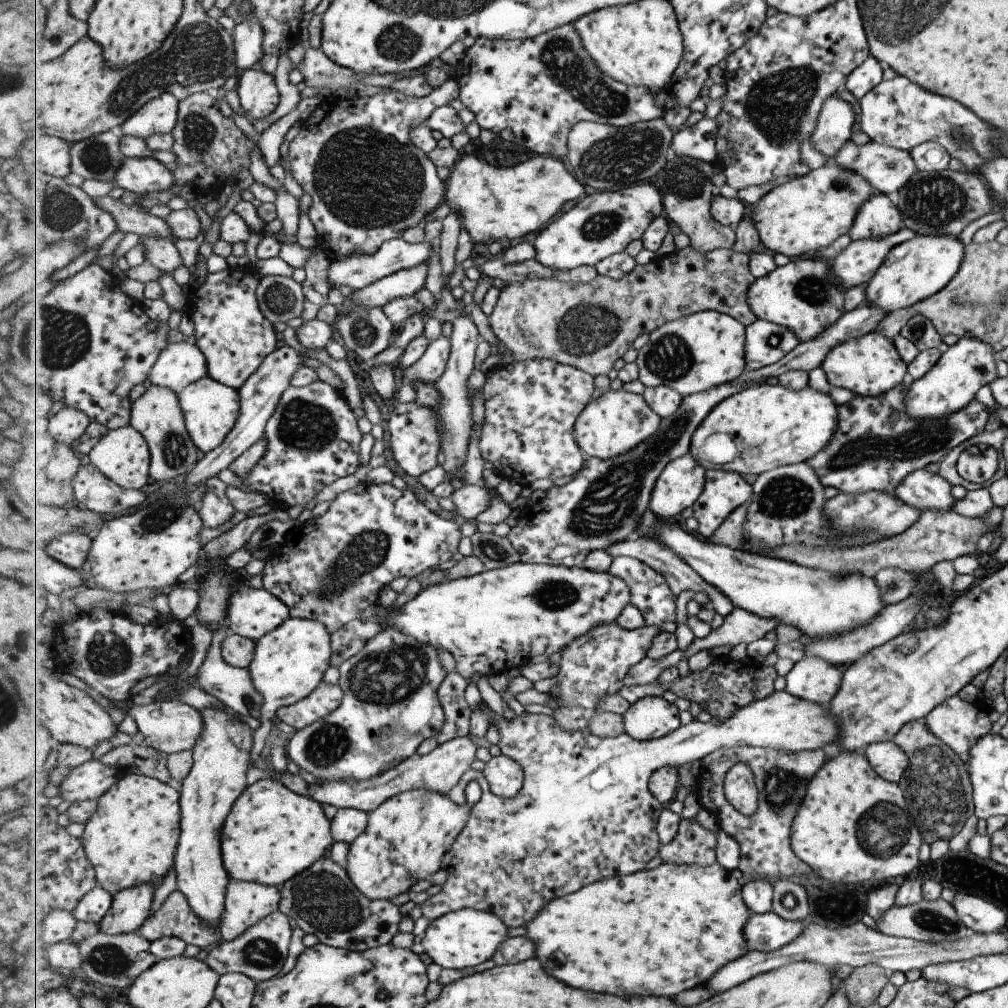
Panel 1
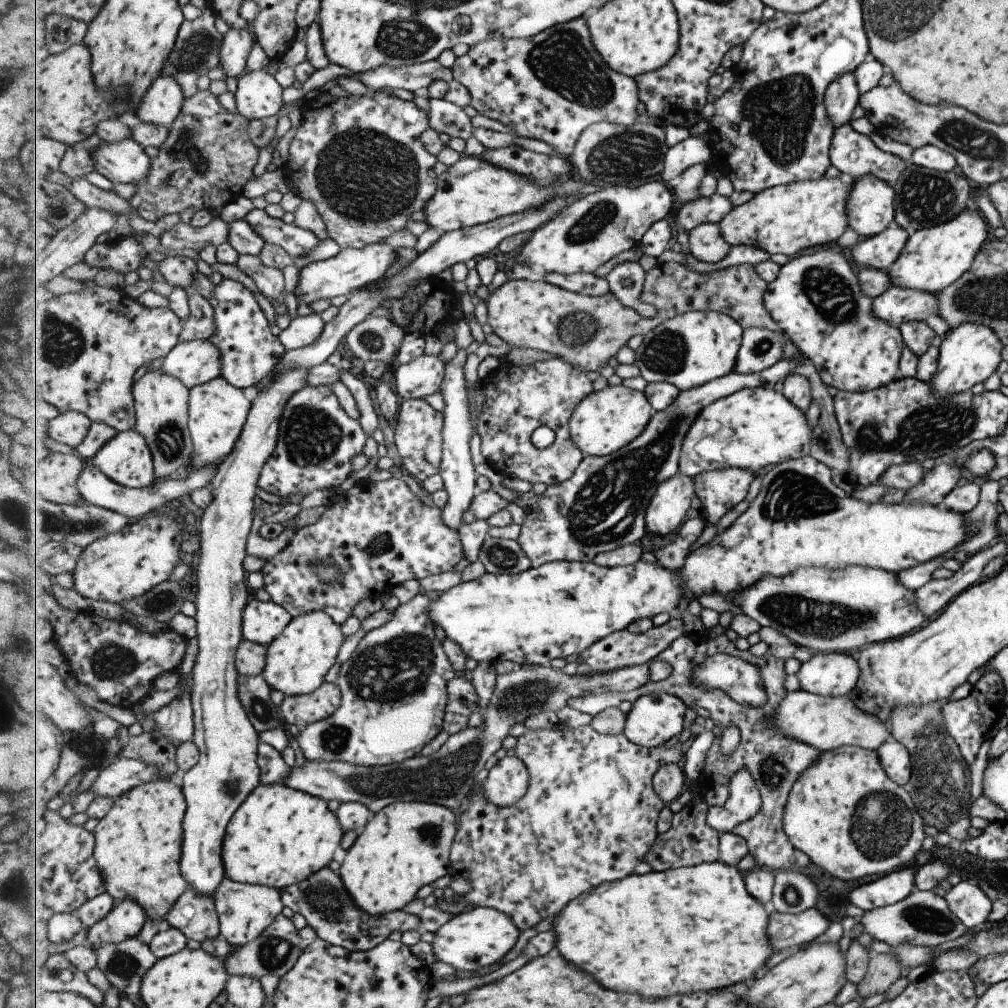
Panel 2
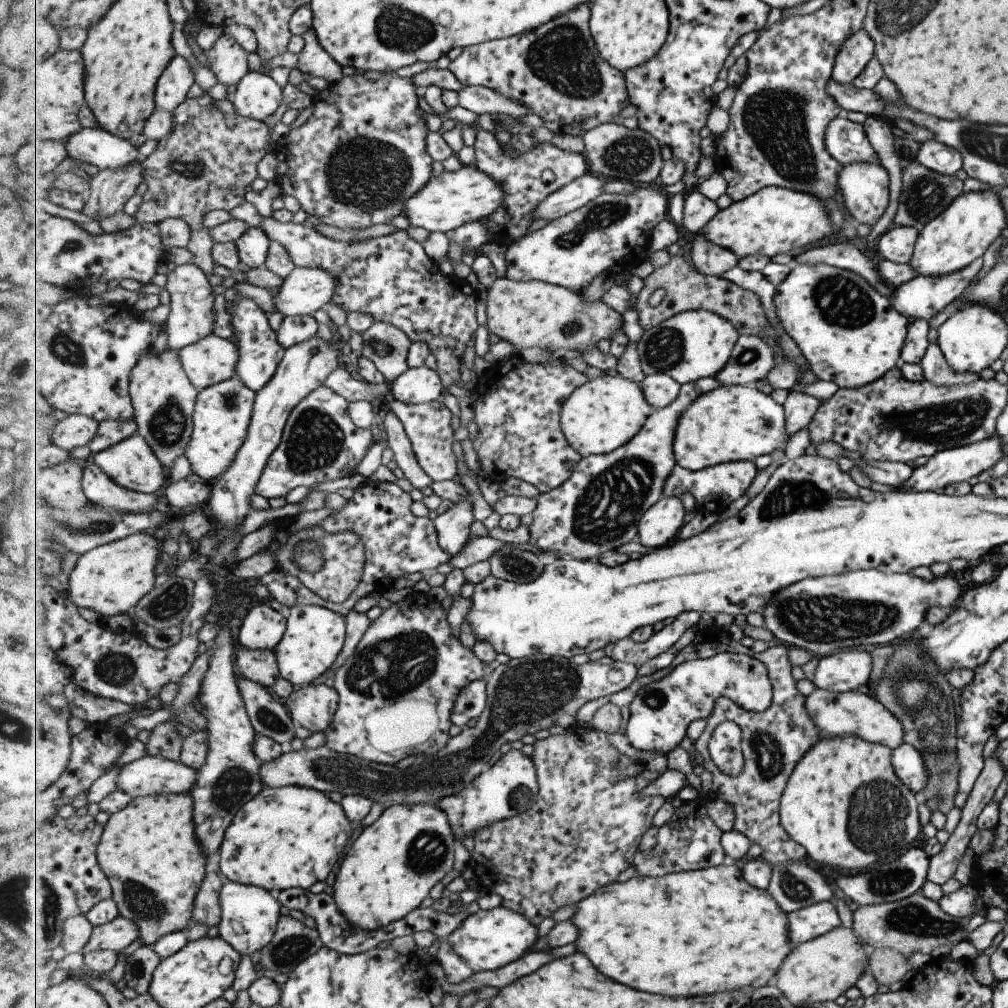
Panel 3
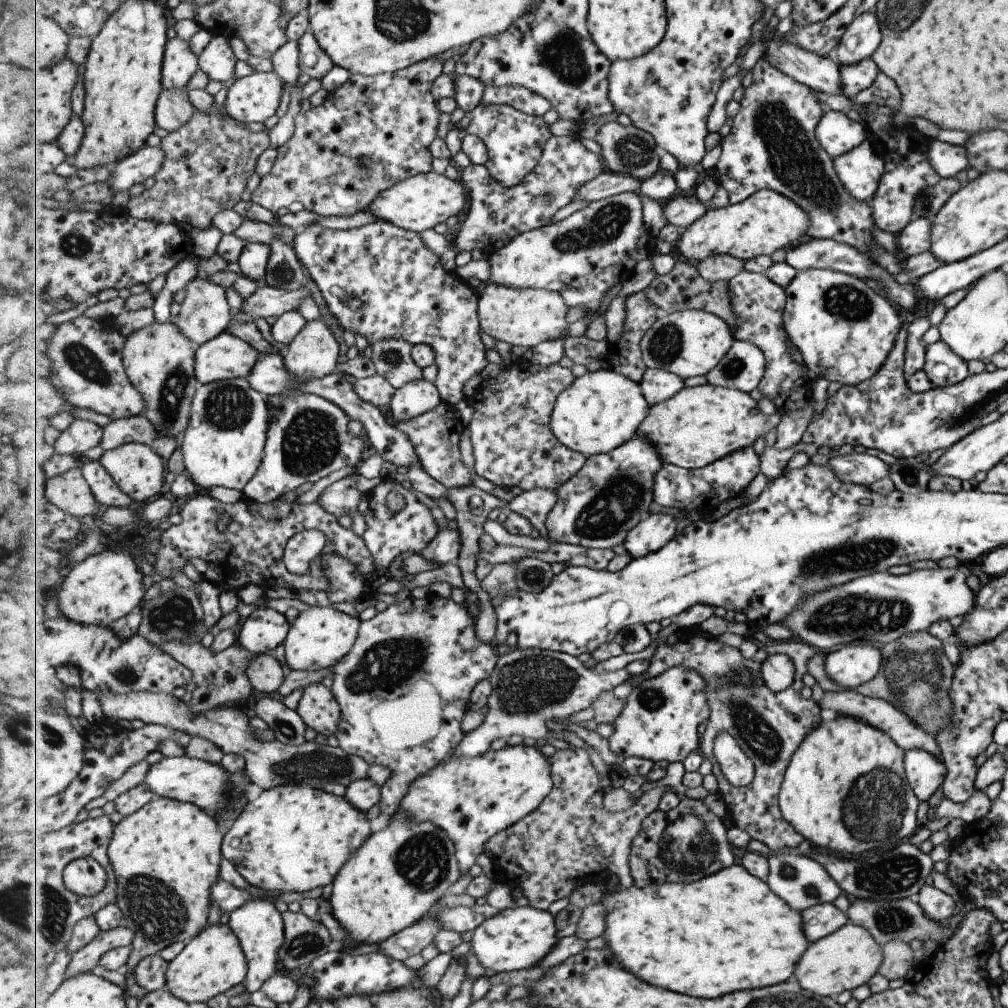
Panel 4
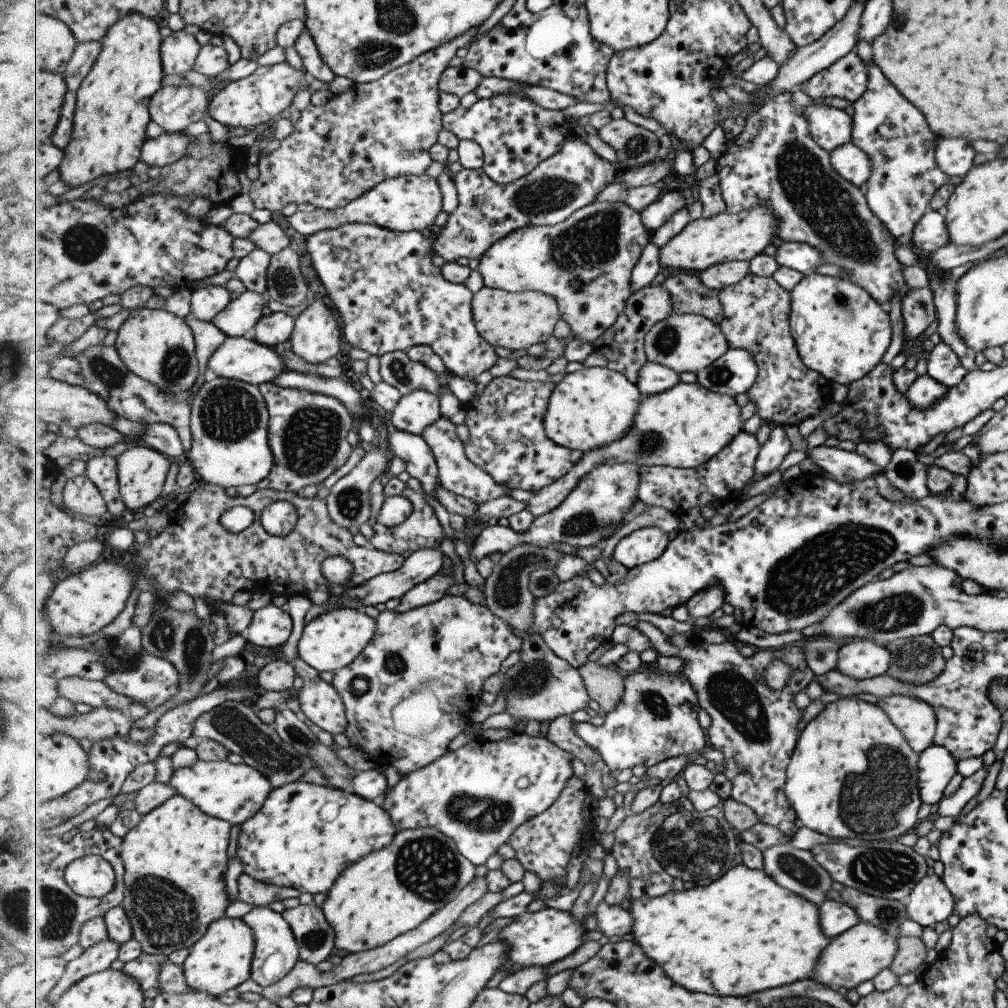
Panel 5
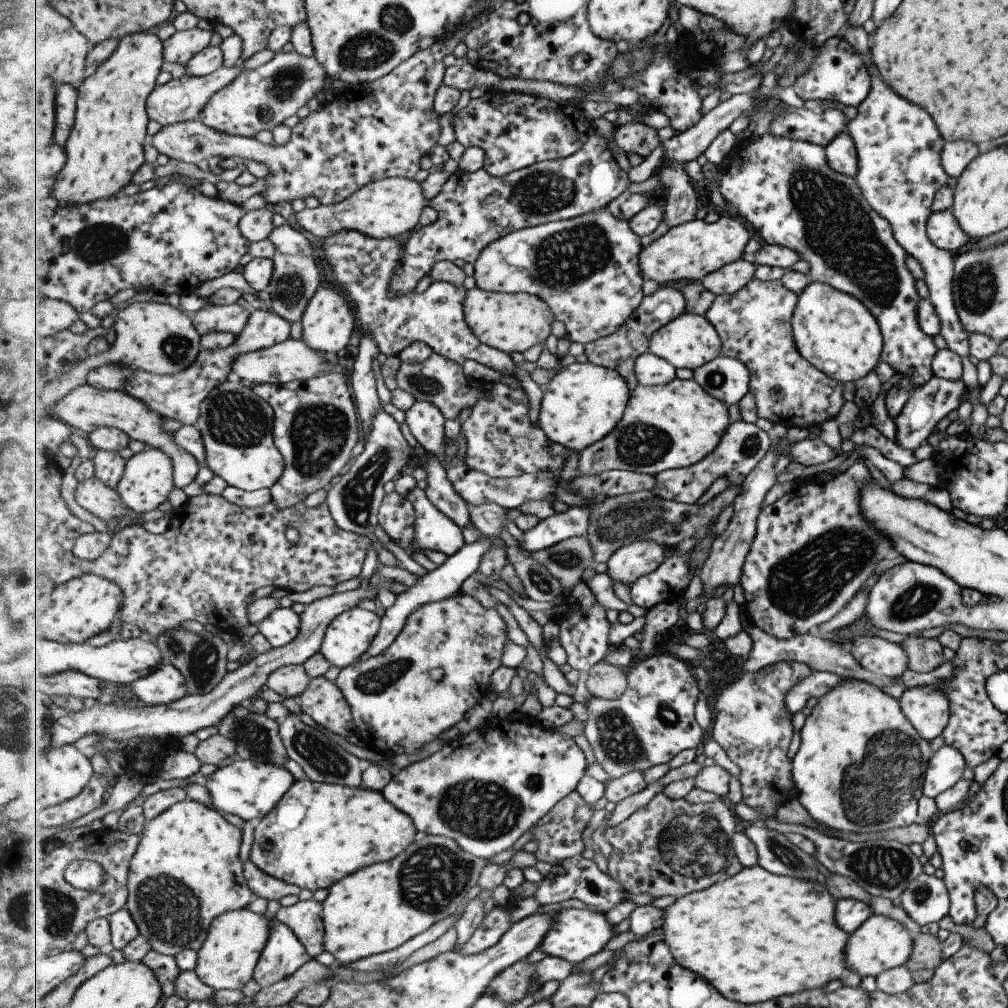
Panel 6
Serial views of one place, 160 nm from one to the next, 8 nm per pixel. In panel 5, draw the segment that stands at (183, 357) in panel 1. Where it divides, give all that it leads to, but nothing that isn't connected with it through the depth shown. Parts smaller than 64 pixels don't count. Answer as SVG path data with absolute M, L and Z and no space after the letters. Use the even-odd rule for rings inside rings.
M251 335L246 337L228 337L225 340L225 344L221 348L217 348L217 352L209 358L209 363L207 364L208 377L244 381L259 388L261 384L275 380L285 370L287 370L285 358L277 354L277 349L256 342Z

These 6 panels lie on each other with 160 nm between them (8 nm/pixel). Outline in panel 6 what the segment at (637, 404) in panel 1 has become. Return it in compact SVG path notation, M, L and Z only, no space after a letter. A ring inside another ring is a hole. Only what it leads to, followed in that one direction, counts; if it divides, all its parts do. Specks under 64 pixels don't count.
M589 360L586 363L575 361L559 370L545 388L539 426L561 448L582 452L616 429L624 419L632 391L617 369L593 364Z

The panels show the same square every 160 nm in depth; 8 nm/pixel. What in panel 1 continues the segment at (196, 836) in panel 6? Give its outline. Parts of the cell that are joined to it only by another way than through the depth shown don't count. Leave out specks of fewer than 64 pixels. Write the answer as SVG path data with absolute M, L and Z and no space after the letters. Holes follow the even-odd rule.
M139 773L125 774L97 800L97 813L85 824L82 834L89 861L96 869L98 885L114 896L141 884L155 881L158 885L171 868L175 868L176 853L181 838L180 793L171 784Z

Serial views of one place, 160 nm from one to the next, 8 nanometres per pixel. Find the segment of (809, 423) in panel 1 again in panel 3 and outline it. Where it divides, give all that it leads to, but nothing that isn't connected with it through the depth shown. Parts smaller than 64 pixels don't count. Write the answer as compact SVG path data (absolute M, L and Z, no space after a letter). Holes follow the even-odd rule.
M750 385L721 386L696 398L680 416L674 451L683 468L700 471L721 463L754 461L777 448L784 449L790 435L784 405Z

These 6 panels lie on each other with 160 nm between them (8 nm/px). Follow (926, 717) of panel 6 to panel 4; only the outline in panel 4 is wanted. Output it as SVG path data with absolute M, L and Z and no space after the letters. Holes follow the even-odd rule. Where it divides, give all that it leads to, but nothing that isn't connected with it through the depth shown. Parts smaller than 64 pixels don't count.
M845 690L840 693L824 692L819 704L824 715L847 715L865 721L875 728L881 729L904 751L925 749L927 752L933 753L938 759L941 758L941 752L937 747L933 736L925 729L917 726L915 722L911 722L907 714L904 714L899 707L896 707L889 701L878 699L877 697L866 697L854 693L852 690Z

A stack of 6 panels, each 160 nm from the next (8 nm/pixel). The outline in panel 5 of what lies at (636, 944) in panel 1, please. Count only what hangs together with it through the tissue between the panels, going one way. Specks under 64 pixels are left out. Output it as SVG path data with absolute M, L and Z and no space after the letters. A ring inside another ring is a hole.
M743 863L731 867L725 876L713 884L685 891L671 890L665 896L631 900L629 912L633 916L633 938L655 964L659 964L669 978L689 992L707 992L719 996L749 996L769 988L793 984L801 978L810 979L817 958L831 942L821 932L817 905L793 894L777 884L763 869L753 870Z

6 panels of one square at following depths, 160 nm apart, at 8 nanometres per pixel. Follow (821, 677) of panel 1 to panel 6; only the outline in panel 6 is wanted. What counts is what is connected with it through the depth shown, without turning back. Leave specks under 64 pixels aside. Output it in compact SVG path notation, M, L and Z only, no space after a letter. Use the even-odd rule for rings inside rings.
M867 635L854 638L848 647L858 664L873 674L896 679L907 669L908 658L899 643Z

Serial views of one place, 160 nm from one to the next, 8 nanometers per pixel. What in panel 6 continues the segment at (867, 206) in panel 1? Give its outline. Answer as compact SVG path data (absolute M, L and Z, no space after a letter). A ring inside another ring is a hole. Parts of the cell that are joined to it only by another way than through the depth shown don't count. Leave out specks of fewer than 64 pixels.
M843 130L839 136L824 146L827 154L829 168L836 170L845 176L854 177L857 172L857 157L855 140L850 134Z

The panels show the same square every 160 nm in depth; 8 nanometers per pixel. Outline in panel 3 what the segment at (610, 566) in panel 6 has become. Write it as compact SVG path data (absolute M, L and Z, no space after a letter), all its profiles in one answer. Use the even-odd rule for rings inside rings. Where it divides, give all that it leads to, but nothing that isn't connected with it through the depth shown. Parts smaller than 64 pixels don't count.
M663 495L641 518L638 539L646 547L658 549L678 538L688 519L687 510L678 497Z

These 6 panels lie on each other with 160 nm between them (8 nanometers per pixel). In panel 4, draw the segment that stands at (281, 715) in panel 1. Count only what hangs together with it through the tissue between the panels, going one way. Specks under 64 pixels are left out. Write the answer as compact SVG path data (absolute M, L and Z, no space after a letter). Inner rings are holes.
M321 683L306 686L296 710L316 732L327 736L340 730L342 710L332 687Z

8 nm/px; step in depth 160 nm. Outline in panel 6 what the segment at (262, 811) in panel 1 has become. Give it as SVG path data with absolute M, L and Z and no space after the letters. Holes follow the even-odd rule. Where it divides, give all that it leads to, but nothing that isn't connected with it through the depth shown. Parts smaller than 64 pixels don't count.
M308 779L295 781L281 802L255 823L250 859L271 876L301 888L319 890L335 886L341 879L377 863L388 863L408 850L420 836L409 813L388 801L383 792L367 788L318 783Z

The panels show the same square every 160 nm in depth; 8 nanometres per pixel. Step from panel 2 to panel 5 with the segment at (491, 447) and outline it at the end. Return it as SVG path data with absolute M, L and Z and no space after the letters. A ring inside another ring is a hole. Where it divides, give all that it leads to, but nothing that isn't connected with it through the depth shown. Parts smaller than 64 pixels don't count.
M509 376L494 378L475 400L467 404L466 426L470 437L465 446L469 460L493 476L493 480L499 484L508 486L509 489L523 489L529 492L550 486L568 475L573 468L577 468L577 464L581 464L583 460L584 453L560 446L546 434L544 419L555 388L557 384L547 380L529 382L515 380Z

